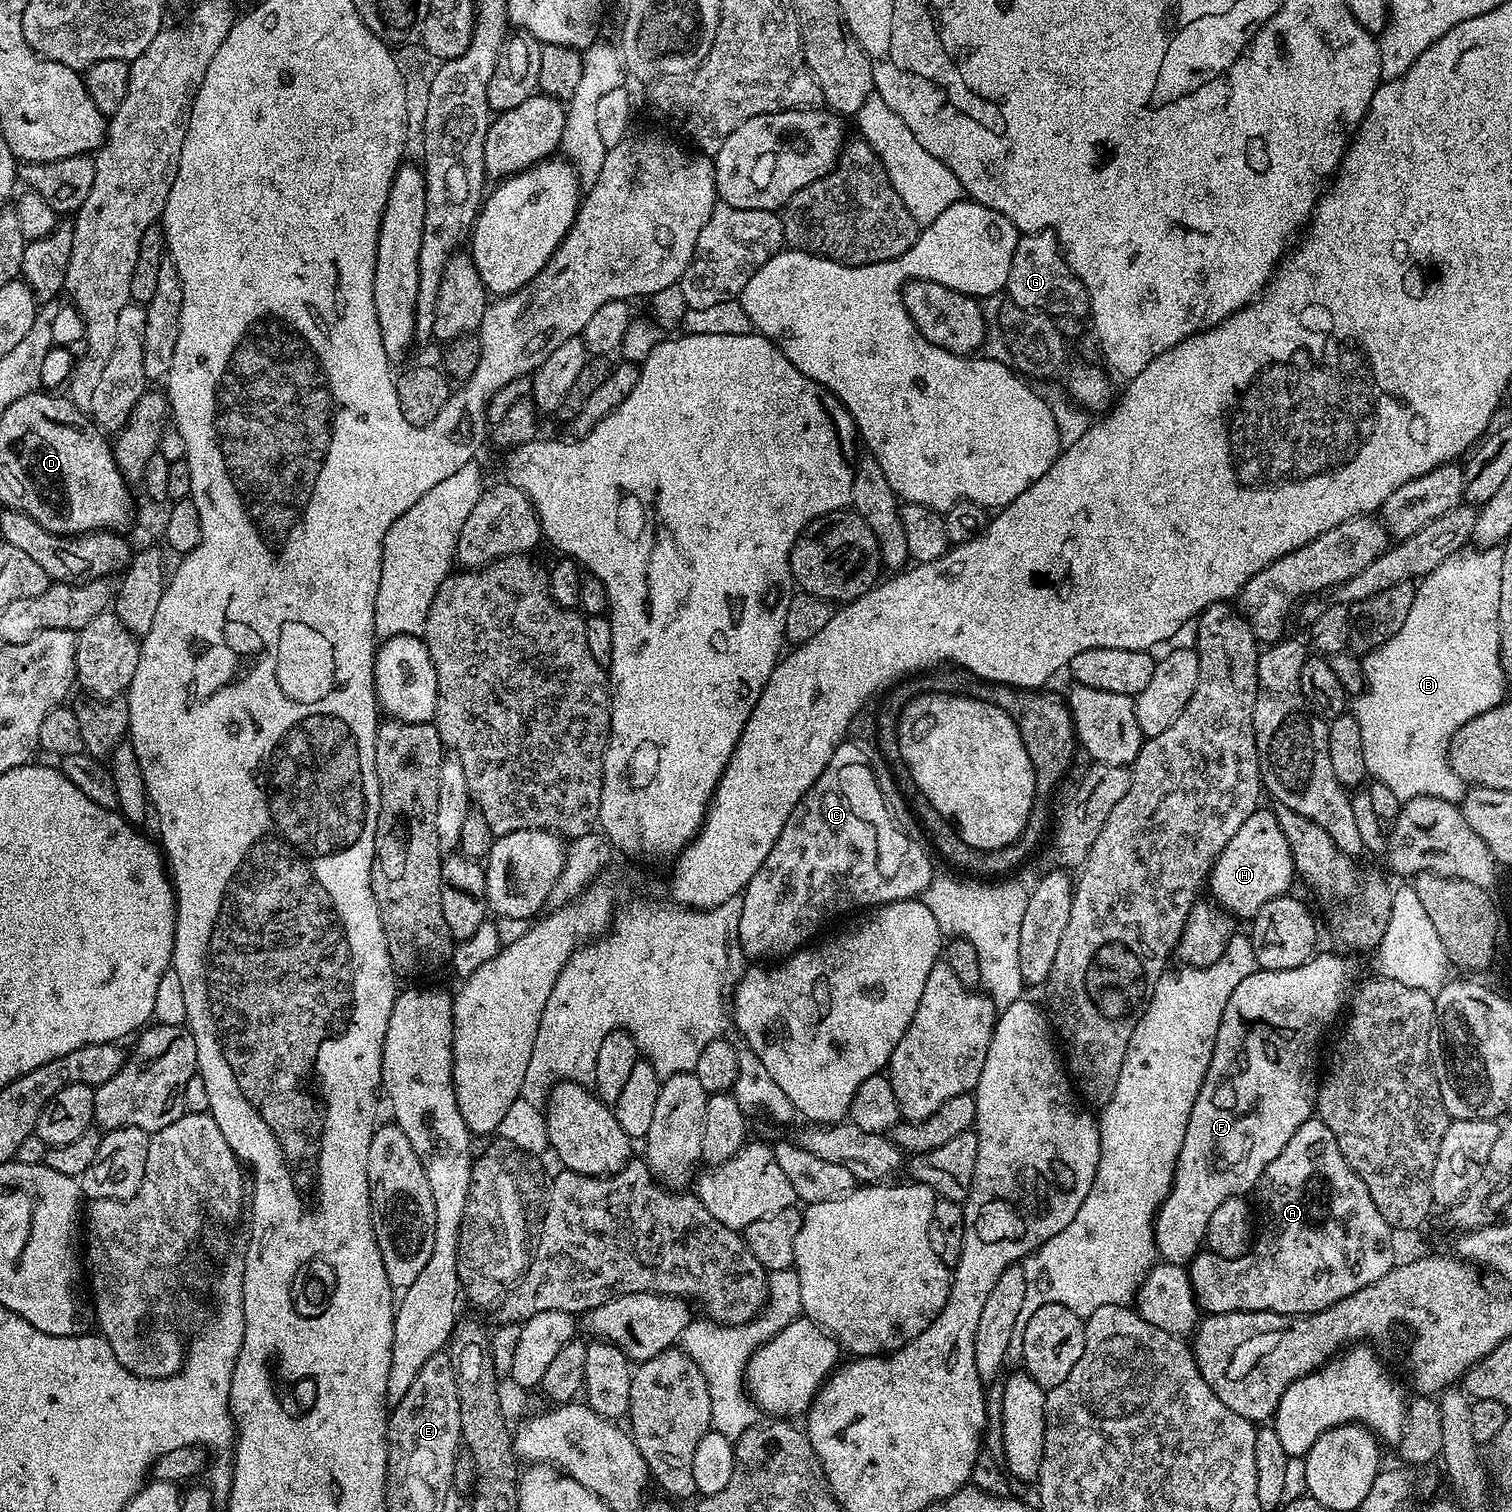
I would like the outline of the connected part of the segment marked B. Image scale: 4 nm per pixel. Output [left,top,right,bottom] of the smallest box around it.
[1354,551,1506,802]

